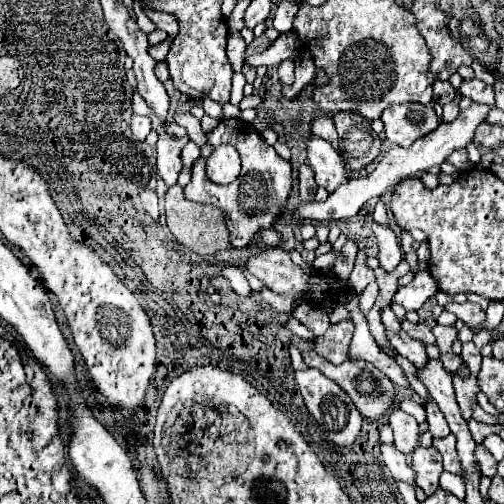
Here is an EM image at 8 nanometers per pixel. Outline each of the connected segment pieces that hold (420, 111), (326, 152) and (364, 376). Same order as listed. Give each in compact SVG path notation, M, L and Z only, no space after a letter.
M432 103L390 105L380 119L384 123L386 139L400 147L410 147L416 139L424 137L440 125L440 119L436 117Z
M308 135L306 153L308 153L308 165L312 167L312 171L316 175L316 183L324 185L328 189L328 193L332 193L338 185L348 181L342 157L330 145L330 141L316 137L316 135Z
M314 349L302 353L302 357L304 357L304 361L306 361L308 367L316 367L316 369L320 369L326 377L330 377L332 381L336 381L336 383L350 395L350 399L354 401L356 409L360 411L360 415L362 415L364 419L376 421L376 419L380 419L380 417L394 405L394 397L396 397L396 387L394 387L394 383L392 383L384 373L380 373L374 365L370 365L368 361L350 359L350 361L344 361L344 363L340 363L340 365L334 365L334 363L330 363L330 361L326 361L324 357L320 357Z

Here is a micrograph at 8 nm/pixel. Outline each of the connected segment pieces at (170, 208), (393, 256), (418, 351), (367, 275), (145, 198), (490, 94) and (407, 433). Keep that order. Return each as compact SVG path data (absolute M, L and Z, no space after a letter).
M174 185L174 187L168 189L164 209L166 209L166 223L168 223L168 229L172 231L172 235L182 245L186 245L188 249L196 251L198 255L214 255L214 253L224 251L224 249L230 247L228 225L224 221L222 211L218 207L214 207L214 205L204 205L204 203L188 201L184 197L180 185Z
M372 223L372 231L374 231L378 247L380 247L380 253L378 253L380 267L384 267L386 271L392 271L402 261L400 237L394 233L392 227L380 225L380 223Z
M386 331L388 339L390 339L390 345L406 359L410 359L418 369L426 367L428 363L428 355L426 355L426 345L422 345L422 341L414 341L408 333L400 331L400 333L392 333L392 331Z
M360 249L358 255L356 255L356 261L354 261L354 269L352 269L352 275L348 279L348 285L356 291L356 295L360 295L368 283L376 281L376 275L374 275L374 269L370 269L366 265L366 253Z
M146 189L146 191L140 193L140 199L142 199L144 209L148 211L148 215L150 215L154 221L158 221L158 217L160 217L160 209L158 209L158 197L156 197L156 193Z
M472 79L472 81L462 81L458 93L462 93L464 97L470 97L476 103L484 103L488 107L496 107L496 97L494 97L494 89L490 85L486 85L480 79Z
M394 409L390 415L390 427L394 431L394 445L402 453L412 453L420 443L420 429L412 415Z

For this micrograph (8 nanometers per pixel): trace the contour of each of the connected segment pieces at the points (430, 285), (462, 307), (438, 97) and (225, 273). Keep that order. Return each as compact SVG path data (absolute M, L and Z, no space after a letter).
M424 269L424 271L416 273L414 281L408 287L400 287L394 293L392 303L402 305L406 311L418 311L422 307L422 303L436 293L436 289L438 289L438 285L436 285L434 277L430 277L430 271Z
M448 303L448 311L456 313L458 319L462 319L466 325L482 325L486 319L486 313L476 303Z
M436 79L434 85L432 85L432 89L434 89L432 101L434 101L436 105L446 105L446 103L454 101L456 89L450 85L450 81L438 81L438 79Z
M222 263L220 273L222 273L222 277L228 281L228 285L230 285L238 295L244 295L244 297L246 297L246 295L250 293L250 285L248 285L248 281L246 281L246 277L242 275L240 269Z

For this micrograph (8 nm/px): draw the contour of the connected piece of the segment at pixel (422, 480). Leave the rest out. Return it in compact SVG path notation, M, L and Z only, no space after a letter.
M418 447L414 451L412 467L416 471L416 483L424 489L426 495L432 495L438 489L438 479L442 473L442 455L434 447Z

